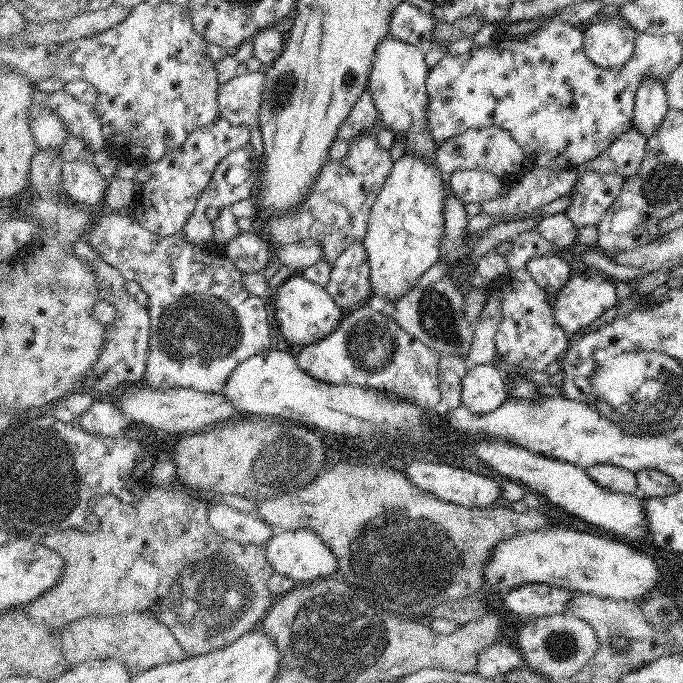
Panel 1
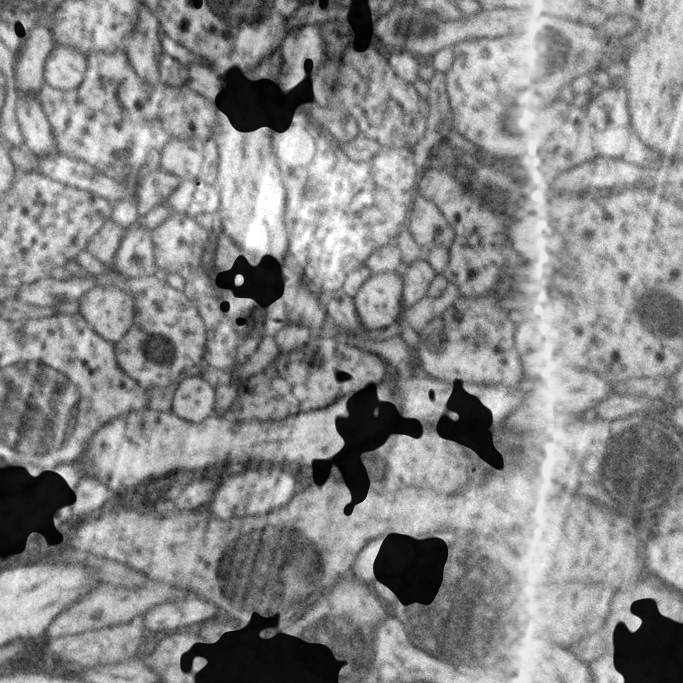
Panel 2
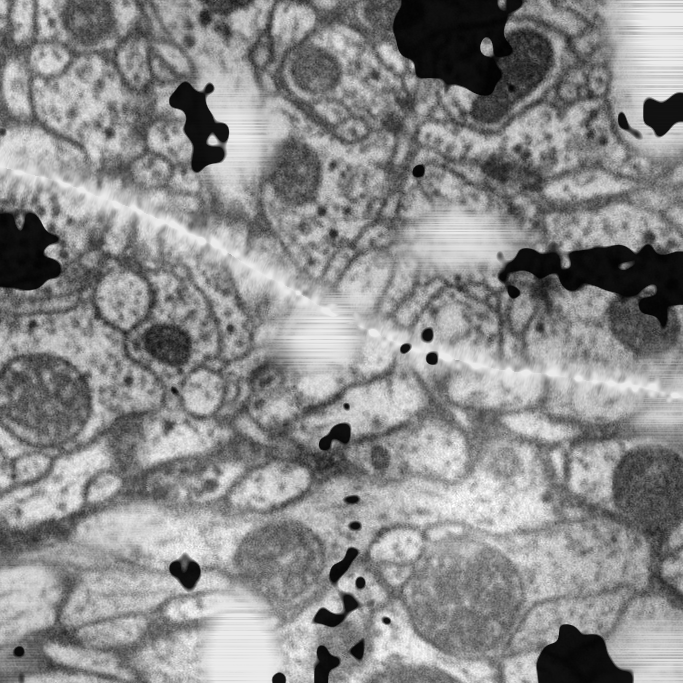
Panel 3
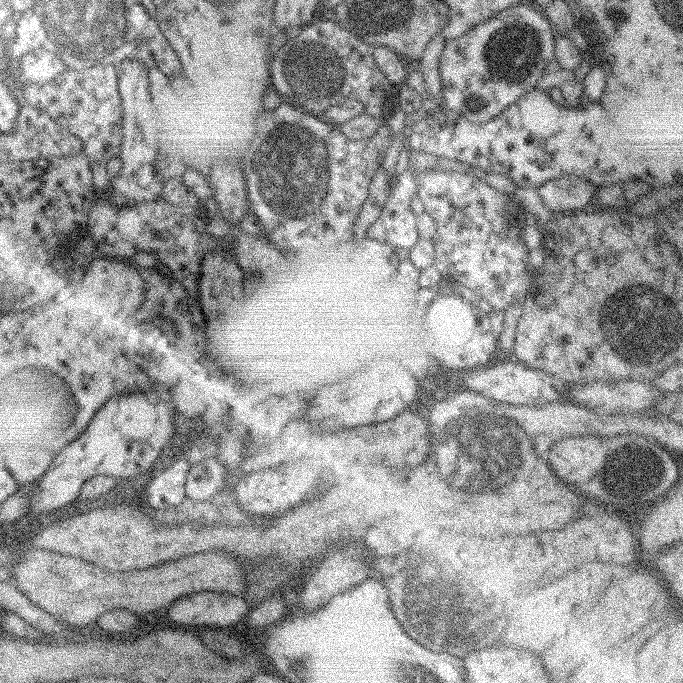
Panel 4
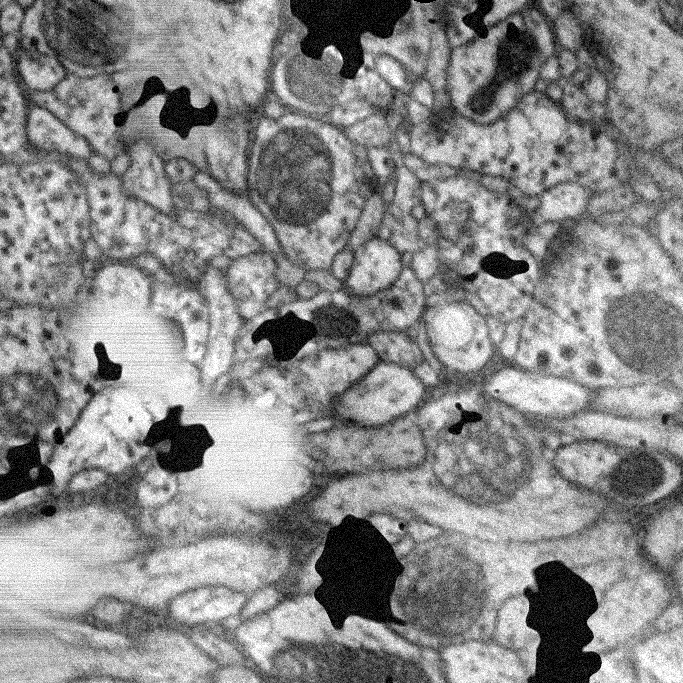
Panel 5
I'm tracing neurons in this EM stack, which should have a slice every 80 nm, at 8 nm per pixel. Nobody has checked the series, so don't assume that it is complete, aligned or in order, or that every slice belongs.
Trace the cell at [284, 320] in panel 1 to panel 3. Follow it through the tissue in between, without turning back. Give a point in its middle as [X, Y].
[363, 284]

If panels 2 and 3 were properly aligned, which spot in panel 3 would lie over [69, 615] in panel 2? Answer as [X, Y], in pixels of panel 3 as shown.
[81, 607]

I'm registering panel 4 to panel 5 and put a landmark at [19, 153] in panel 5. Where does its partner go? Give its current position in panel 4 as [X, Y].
[12, 149]

